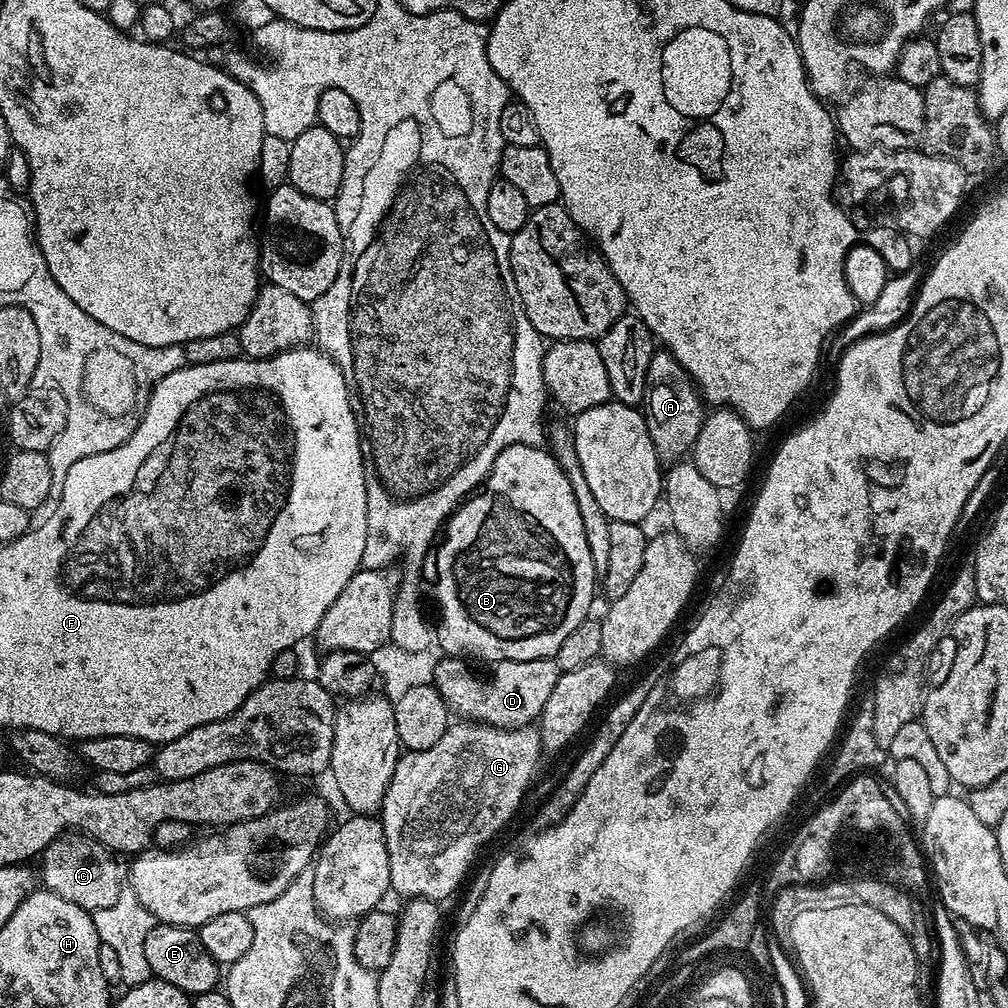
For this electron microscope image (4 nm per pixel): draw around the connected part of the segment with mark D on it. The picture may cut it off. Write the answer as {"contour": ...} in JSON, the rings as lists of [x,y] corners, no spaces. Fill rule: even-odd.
{"contour":[[[441,655],[436,661],[431,683],[436,685],[442,698],[448,704],[457,717],[468,722],[477,724],[493,724],[495,728],[526,728],[533,722],[539,721],[540,712],[546,706],[546,698],[550,698],[554,686],[558,686],[560,677],[560,667],[556,665],[555,659],[545,658],[543,660],[501,660],[495,665],[489,680],[483,680],[480,676],[475,676],[468,669],[469,661],[458,656]]]}

